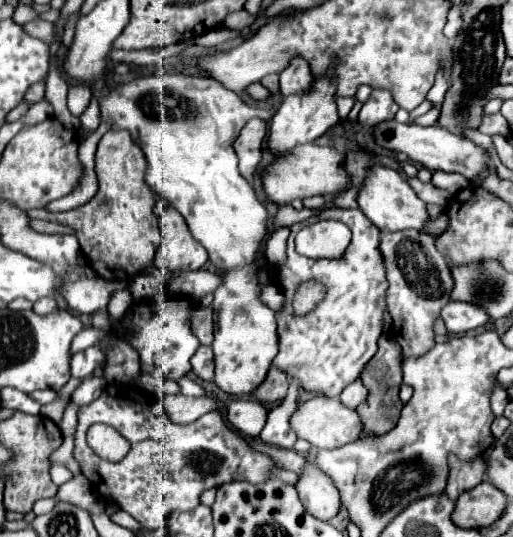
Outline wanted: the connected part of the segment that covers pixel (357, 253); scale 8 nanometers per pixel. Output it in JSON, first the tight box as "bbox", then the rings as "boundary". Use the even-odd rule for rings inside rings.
{"bbox":[274,208,386,398],"boundary":[[[334,208],[334,210],[324,210],[304,222],[298,222],[294,226],[290,226],[290,236],[288,236],[288,248],[286,248],[286,262],[276,270],[278,274],[274,274],[276,286],[280,288],[284,302],[282,308],[276,312],[276,324],[278,324],[278,338],[280,338],[280,352],[278,358],[274,360],[274,366],[280,368],[282,372],[286,372],[286,376],[290,380],[298,380],[298,384],[314,394],[322,394],[328,398],[336,398],[348,384],[352,384],[354,380],[360,378],[362,368],[372,360],[372,356],[376,354],[378,346],[378,338],[382,334],[382,314],[386,310],[386,266],[382,260],[382,252],[378,248],[380,244],[380,230],[374,228],[374,224],[370,224],[370,220],[366,216],[362,216],[362,210],[344,210],[344,208]],[[318,220],[338,220],[342,224],[346,224],[352,230],[352,240],[350,246],[346,248],[346,252],[340,258],[306,258],[300,256],[294,250],[294,236],[306,226],[306,224],[314,224]],[[316,278],[326,286],[326,298],[320,302],[320,306],[316,306],[310,314],[306,316],[294,316],[292,314],[292,296],[296,286],[302,280],[310,280]]]}

